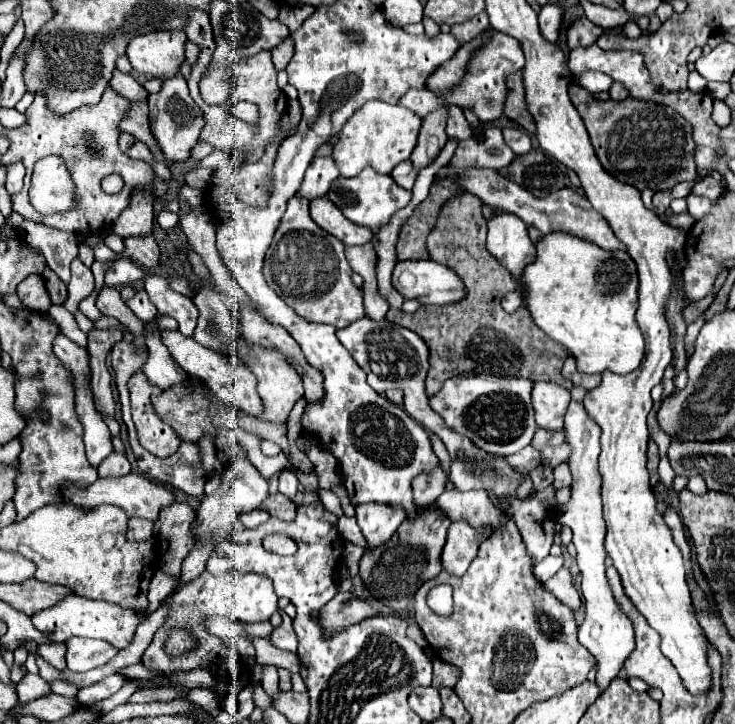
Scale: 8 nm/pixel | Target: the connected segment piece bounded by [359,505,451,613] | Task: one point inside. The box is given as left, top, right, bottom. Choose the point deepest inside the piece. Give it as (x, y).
(394, 580)

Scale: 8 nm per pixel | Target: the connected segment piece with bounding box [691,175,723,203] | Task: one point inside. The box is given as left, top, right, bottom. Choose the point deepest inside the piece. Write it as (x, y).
(708, 187)

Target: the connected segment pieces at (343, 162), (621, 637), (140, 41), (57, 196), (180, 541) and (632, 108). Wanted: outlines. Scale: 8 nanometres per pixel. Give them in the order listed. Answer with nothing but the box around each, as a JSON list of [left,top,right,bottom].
[[333,101,421,177],[555,401,635,691],[127,31,185,79],[29,155,77,215],[153,503,195,577],[569,81,697,191]]

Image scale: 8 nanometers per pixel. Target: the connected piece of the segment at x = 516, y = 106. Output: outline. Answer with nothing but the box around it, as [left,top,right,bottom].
[503,73,535,133]

